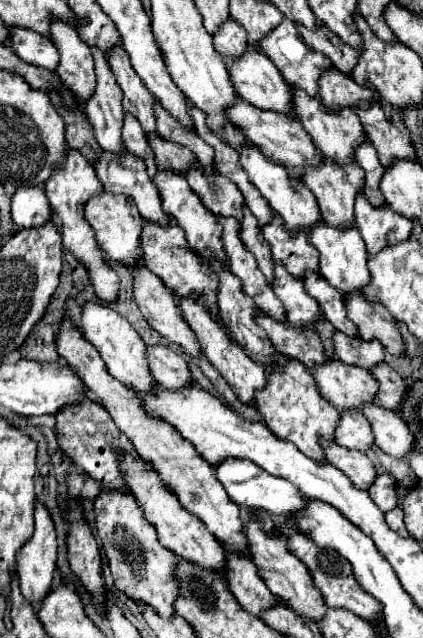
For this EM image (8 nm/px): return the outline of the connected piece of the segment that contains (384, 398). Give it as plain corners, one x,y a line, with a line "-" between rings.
385,362
373,366
371,374
379,382
379,390
375,394
377,396
375,404
381,408
397,410
397,402
401,402
401,390
405,390
403,378

